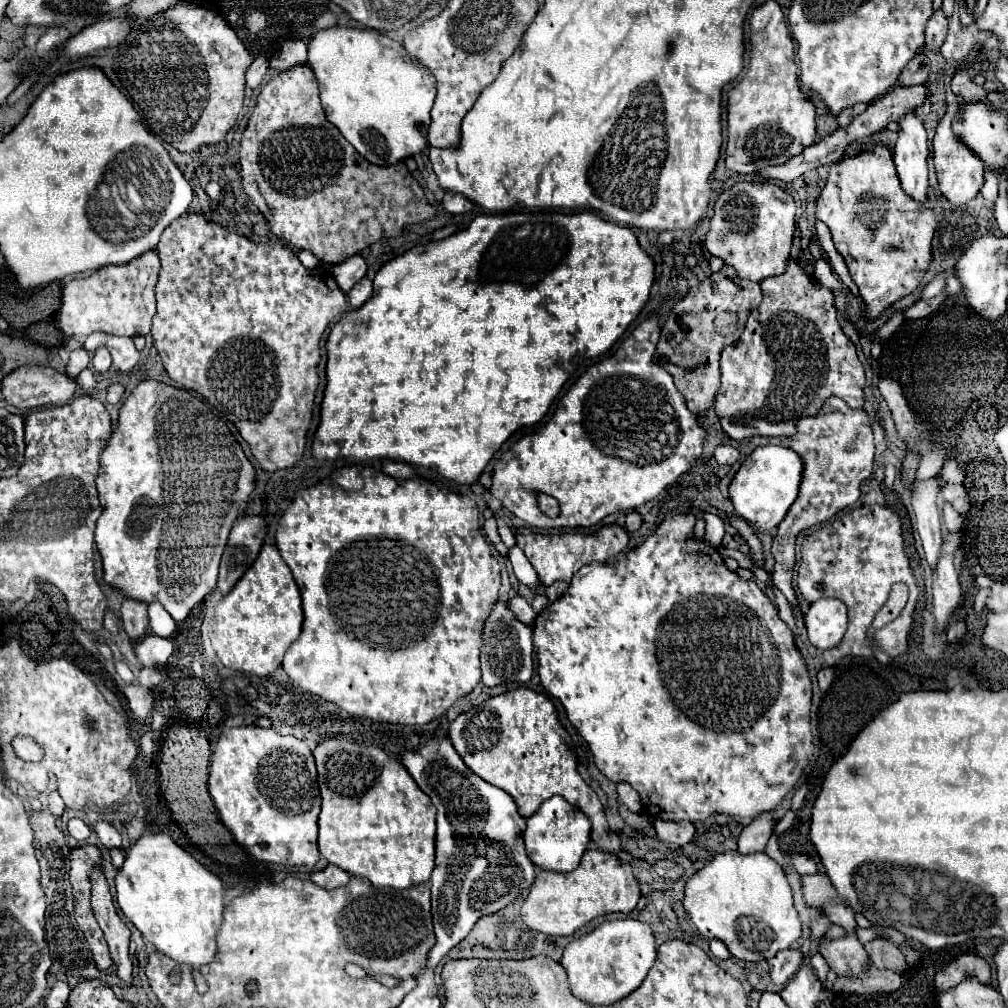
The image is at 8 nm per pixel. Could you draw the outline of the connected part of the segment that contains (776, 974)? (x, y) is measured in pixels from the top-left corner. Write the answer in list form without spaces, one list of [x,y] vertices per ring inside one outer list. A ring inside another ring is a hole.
[[[786,949],[769,960],[769,974],[775,984],[787,984],[803,963],[801,951]],[[787,968],[787,970],[785,970]]]

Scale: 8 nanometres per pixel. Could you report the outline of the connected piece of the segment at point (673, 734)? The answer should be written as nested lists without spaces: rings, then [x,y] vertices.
[[[675,514],[663,520],[663,524],[641,546],[631,550],[625,562],[615,566],[589,564],[583,566],[571,580],[567,592],[555,602],[547,604],[533,622],[533,646],[537,656],[537,674],[543,688],[561,700],[571,724],[581,738],[589,744],[597,768],[613,782],[631,784],[639,796],[643,810],[655,820],[707,820],[713,814],[729,814],[755,818],[763,812],[771,812],[791,792],[813,754],[813,736],[809,726],[811,712],[811,678],[793,644],[793,634],[779,618],[777,608],[759,590],[753,580],[741,580],[731,572],[715,546],[693,536],[697,518],[693,514]]]

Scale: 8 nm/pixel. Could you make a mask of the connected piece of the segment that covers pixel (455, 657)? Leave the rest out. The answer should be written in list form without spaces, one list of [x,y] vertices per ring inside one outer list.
[[[343,466],[329,478],[295,495],[291,506],[285,510],[277,528],[277,548],[293,572],[293,578],[303,598],[303,632],[289,646],[283,658],[283,668],[289,678],[303,690],[337,704],[353,716],[367,716],[377,722],[391,724],[427,724],[449,710],[459,698],[469,694],[481,682],[479,652],[483,644],[483,628],[499,600],[501,574],[491,546],[479,532],[477,504],[473,500],[455,496],[429,484],[425,480],[395,480],[371,466]]]

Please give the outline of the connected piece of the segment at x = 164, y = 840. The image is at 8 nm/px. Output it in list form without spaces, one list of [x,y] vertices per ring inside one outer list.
[[[145,834],[125,854],[125,862],[115,876],[117,884],[117,902],[123,916],[133,922],[137,930],[149,940],[161,954],[169,956],[175,962],[189,964],[193,968],[207,966],[217,960],[217,932],[223,922],[223,882],[219,876],[209,872],[199,864],[189,852],[185,852],[169,834]]]

